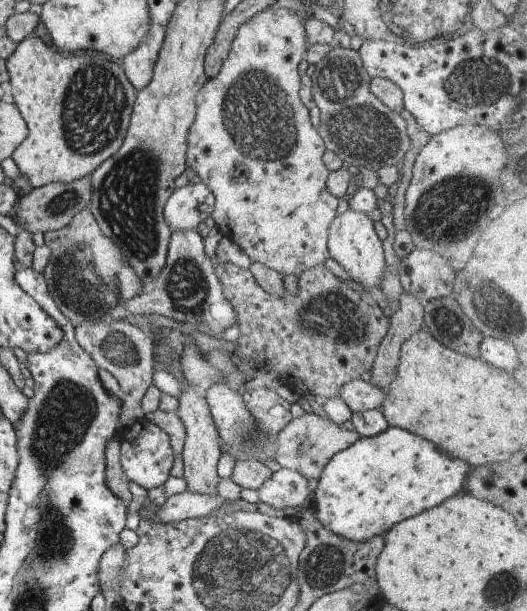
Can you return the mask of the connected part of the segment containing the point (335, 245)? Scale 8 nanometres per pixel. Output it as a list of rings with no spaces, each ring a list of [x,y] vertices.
[[[347,210],[336,215],[328,233],[328,254],[349,274],[349,278],[362,285],[364,289],[380,287],[382,277],[387,273],[385,265],[386,245],[379,240],[369,215],[355,210]]]

